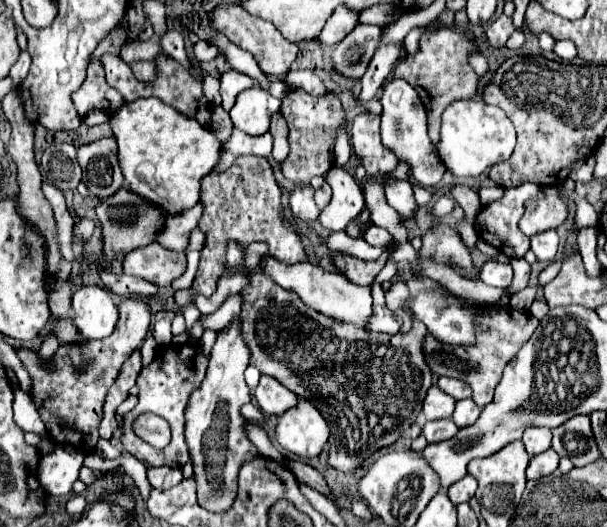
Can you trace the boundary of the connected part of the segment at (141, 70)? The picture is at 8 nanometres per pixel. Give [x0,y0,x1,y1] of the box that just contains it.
[129,61,157,83]

